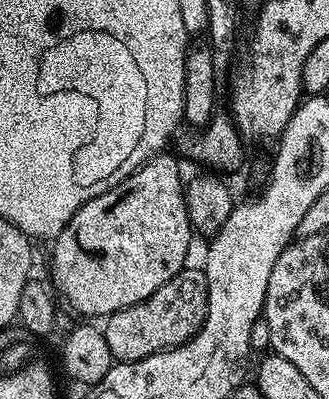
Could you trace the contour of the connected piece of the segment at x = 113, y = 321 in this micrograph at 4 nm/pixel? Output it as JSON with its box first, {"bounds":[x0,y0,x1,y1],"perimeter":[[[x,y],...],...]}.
{"bounds":[103,267,207,362],"perimeter":[[[186,267],[175,274],[155,295],[104,318],[103,334],[114,362],[138,361],[147,355],[174,349],[193,338],[205,324],[207,290],[205,274],[200,268]]]}

